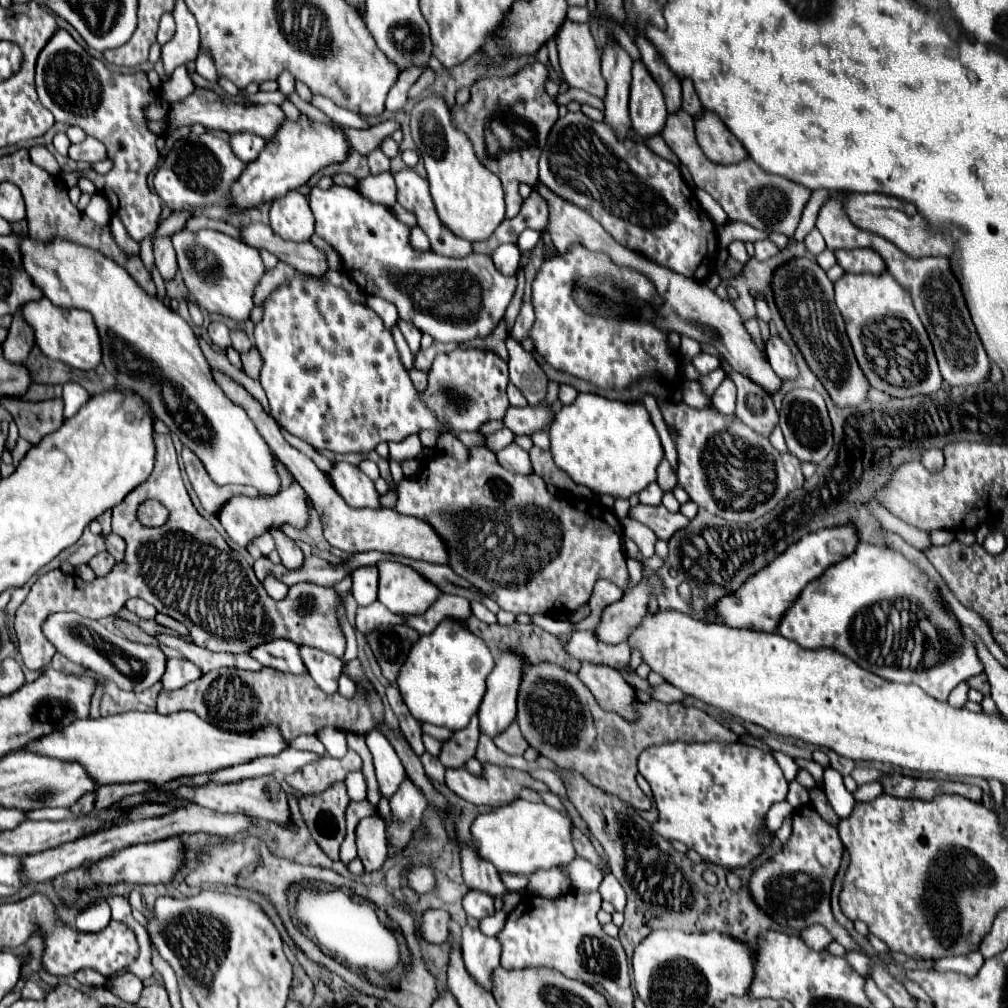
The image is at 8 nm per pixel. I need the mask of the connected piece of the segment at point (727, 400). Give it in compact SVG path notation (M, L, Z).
M726 378L718 390L712 396L712 404L722 412L722 414L734 414L736 408L736 386L730 378Z

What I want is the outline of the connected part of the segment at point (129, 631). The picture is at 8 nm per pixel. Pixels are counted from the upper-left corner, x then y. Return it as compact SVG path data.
M116 618L114 624L124 632L124 636L126 636L128 640L136 640L136 642L144 642L144 644L158 644L156 638L148 636L146 632L142 632L142 630L140 630L138 626L134 626L134 624L128 624L128 622L120 620L120 618Z

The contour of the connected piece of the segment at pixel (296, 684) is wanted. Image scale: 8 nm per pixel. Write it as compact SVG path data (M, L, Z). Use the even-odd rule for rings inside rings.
M218 668L184 688L178 688L174 692L162 690L158 694L160 714L172 714L180 710L192 710L202 720L210 720L220 728L238 732L256 730L272 722L280 726L286 742L300 734L316 734L322 726L328 724L342 732L368 734L376 726L376 722L384 718L384 706L374 688L368 696L356 694L352 700L346 700L340 694L324 694L310 676L282 674L272 668L262 668L260 672Z

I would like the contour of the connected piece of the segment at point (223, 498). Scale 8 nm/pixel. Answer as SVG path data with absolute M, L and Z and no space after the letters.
M188 448L182 450L182 460L184 460L184 468L186 474L192 482L192 488L196 490L204 510L208 514L218 514L220 506L224 506L224 502L232 500L232 496L258 496L258 492L250 486L216 486L208 472L204 470L204 466L200 464L200 460L196 458L196 454Z

